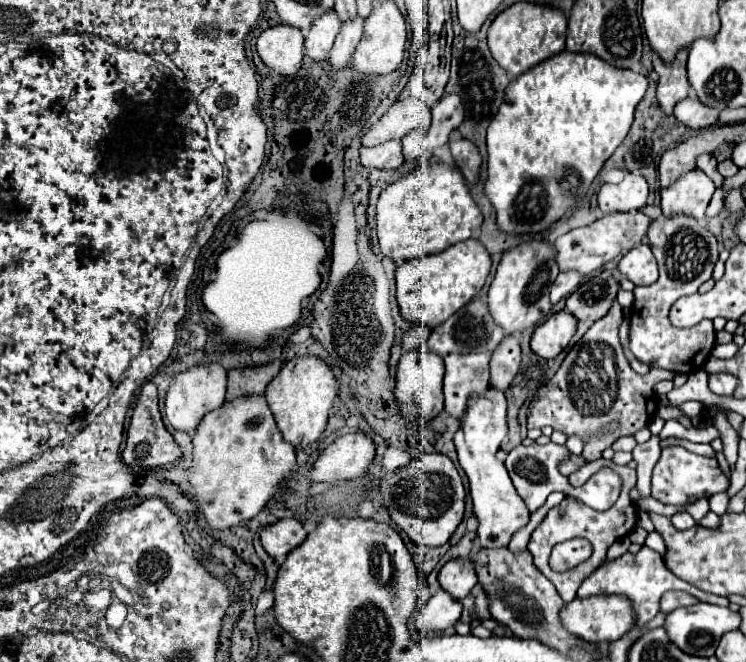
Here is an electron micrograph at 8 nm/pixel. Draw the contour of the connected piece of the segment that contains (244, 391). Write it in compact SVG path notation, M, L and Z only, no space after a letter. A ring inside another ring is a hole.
M266 364L258 368L242 368L242 370L230 370L228 372L228 390L226 390L226 402L232 402L236 398L244 396L260 396L264 394L266 386L274 380L274 376L280 372L280 364Z

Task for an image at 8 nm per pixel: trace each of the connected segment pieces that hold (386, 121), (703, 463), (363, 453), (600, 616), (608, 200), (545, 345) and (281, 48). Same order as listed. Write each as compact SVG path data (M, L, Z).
M404 98L398 100L390 106L390 110L362 136L362 146L378 146L388 140L400 140L420 124L430 122L430 108L426 104L414 100L414 98Z
M682 446L662 448L662 456L654 466L652 474L652 498L664 504L688 504L702 496L712 496L718 490L728 490L730 482L722 474L716 458L704 458L688 452Z
M354 432L354 434L344 434L336 438L316 460L310 472L312 482L340 482L340 480L354 480L366 474L370 464L374 462L376 446L370 438L364 438L364 432Z
M620 594L590 596L586 600L574 598L562 610L562 622L566 624L566 630L580 636L582 640L588 640L594 644L610 644L610 642L616 642L618 638L622 638L630 628L636 626L636 612L632 608L632 602Z
M628 172L620 184L604 184L598 192L598 206L604 214L632 212L648 204L648 182L640 174Z
M560 310L536 328L530 346L534 354L538 354L540 358L546 360L556 358L568 346L574 334L576 334L576 318L570 312Z
M274 26L260 34L256 50L268 68L282 76L294 76L302 66L304 36L298 28Z

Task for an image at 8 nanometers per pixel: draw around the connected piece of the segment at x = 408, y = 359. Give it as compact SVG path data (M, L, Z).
M422 342L418 348L414 348L412 352L404 354L400 358L398 364L398 374L396 374L396 388L394 388L394 396L400 408L400 414L414 422L418 418L428 418L434 420L440 410L444 408L444 396L442 396L442 376L444 376L444 362L442 358L434 356L434 352L426 352L426 344Z

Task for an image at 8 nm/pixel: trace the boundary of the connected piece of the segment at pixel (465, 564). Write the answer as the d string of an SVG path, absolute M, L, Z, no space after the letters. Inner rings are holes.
M452 558L442 566L438 580L440 580L440 586L456 600L466 598L478 582L472 558Z

